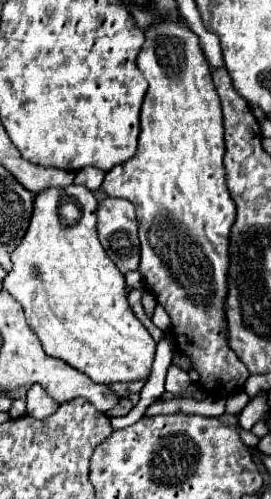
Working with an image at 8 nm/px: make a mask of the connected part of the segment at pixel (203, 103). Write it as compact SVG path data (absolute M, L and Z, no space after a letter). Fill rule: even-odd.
M181 17L177 21L159 19L145 29L145 41L137 55L137 65L149 83L141 107L139 147L127 163L113 167L105 175L101 187L109 197L121 197L135 205L141 239L139 273L145 277L145 287L169 313L173 321L171 335L199 371L199 383L203 389L211 395L227 397L229 393L243 389L249 371L235 351L229 349L225 337L225 277L229 267L229 231L235 221L235 203L225 185L221 101L213 87L211 67L199 47L199 39ZM229 381L233 381L235 387L227 387Z

